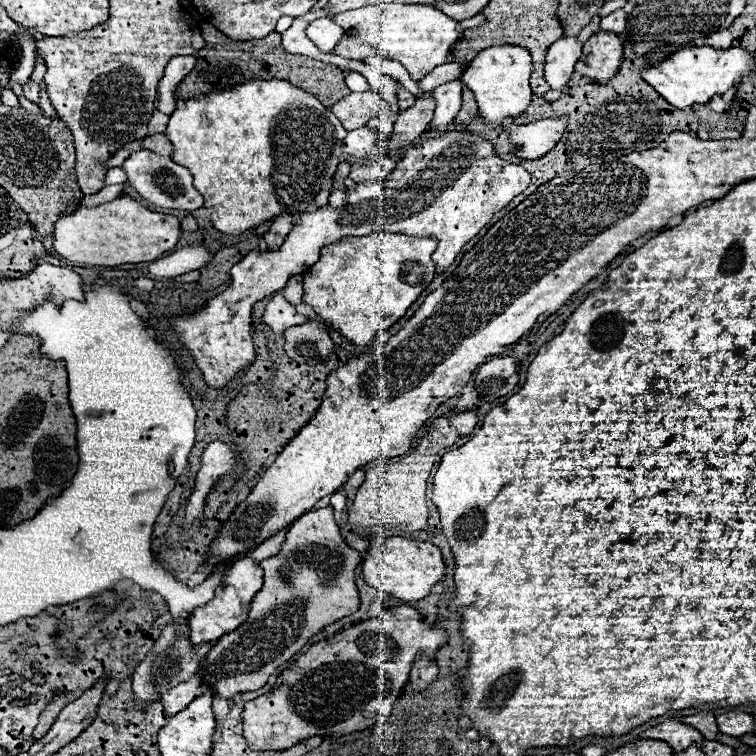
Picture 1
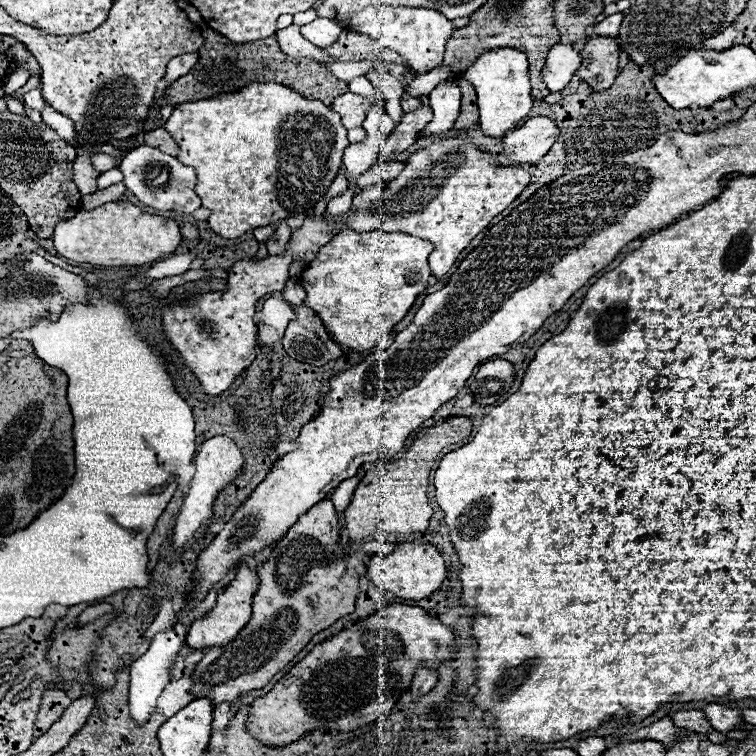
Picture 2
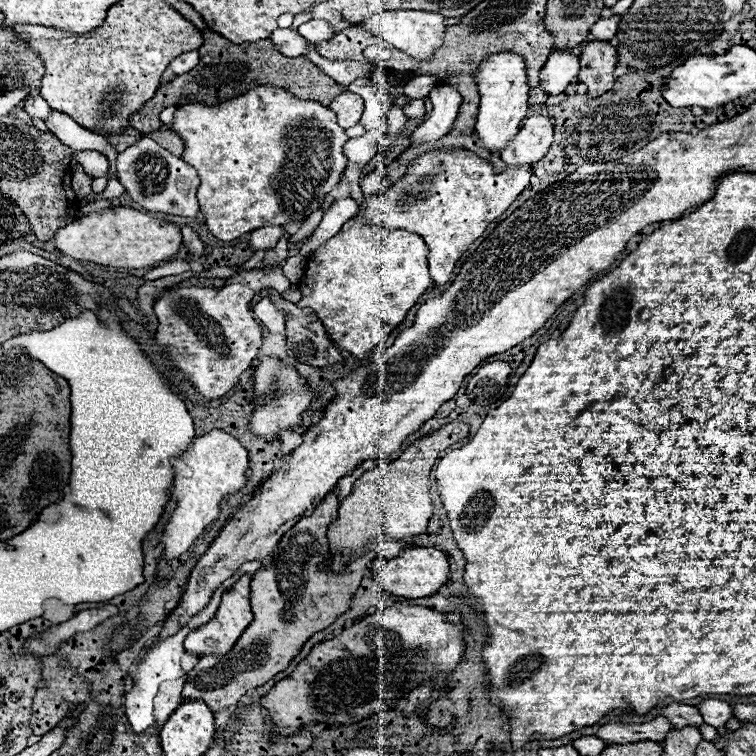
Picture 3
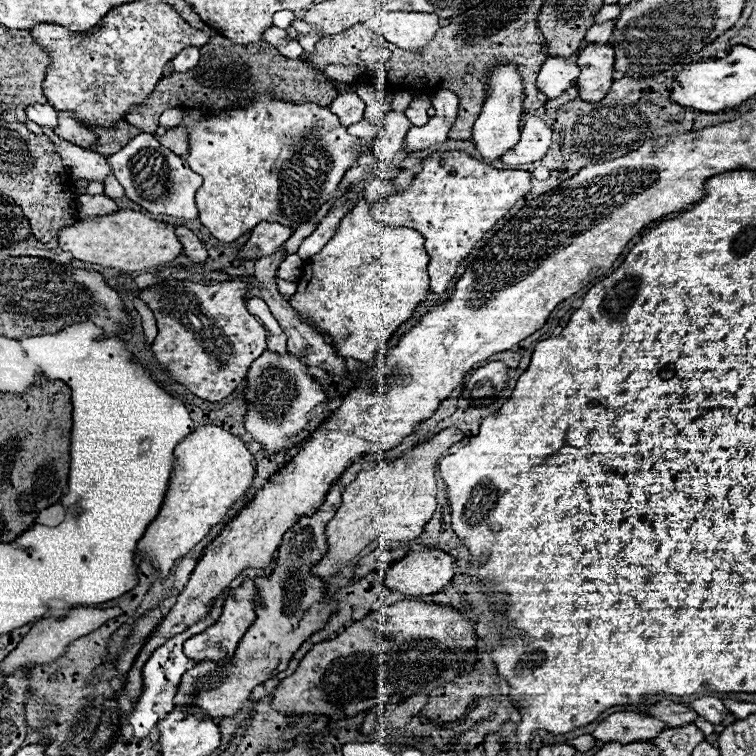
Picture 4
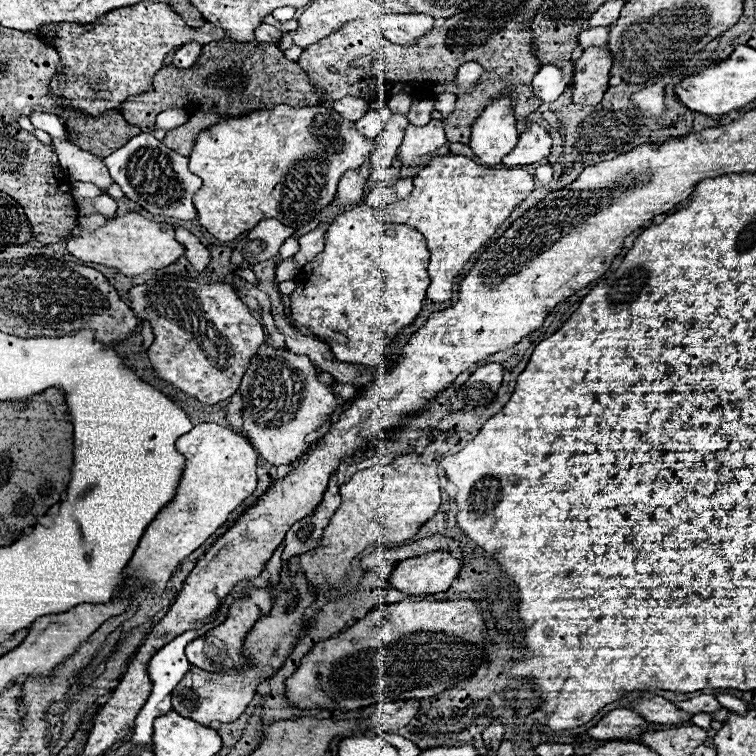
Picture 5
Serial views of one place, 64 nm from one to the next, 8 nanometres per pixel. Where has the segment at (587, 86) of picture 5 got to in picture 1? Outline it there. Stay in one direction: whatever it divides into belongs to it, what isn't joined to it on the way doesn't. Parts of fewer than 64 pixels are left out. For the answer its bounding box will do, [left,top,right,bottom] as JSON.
[576,32,622,82]

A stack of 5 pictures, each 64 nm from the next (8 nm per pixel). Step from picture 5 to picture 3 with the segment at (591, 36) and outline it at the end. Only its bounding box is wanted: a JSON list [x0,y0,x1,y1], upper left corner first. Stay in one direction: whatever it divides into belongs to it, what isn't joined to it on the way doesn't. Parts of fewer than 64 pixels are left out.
[590,14,620,40]

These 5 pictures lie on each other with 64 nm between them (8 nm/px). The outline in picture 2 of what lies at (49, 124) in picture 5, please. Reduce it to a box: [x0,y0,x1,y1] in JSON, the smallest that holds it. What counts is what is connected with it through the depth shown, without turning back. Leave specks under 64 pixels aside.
[24,88,44,112]

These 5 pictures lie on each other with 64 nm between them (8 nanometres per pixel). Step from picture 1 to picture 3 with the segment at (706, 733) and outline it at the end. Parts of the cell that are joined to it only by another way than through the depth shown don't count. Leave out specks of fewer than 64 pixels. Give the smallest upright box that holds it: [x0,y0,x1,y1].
[662,702,704,728]

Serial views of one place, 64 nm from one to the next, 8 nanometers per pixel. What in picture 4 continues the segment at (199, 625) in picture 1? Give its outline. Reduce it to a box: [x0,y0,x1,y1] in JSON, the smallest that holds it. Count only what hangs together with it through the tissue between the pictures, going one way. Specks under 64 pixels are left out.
[184,578,256,662]

